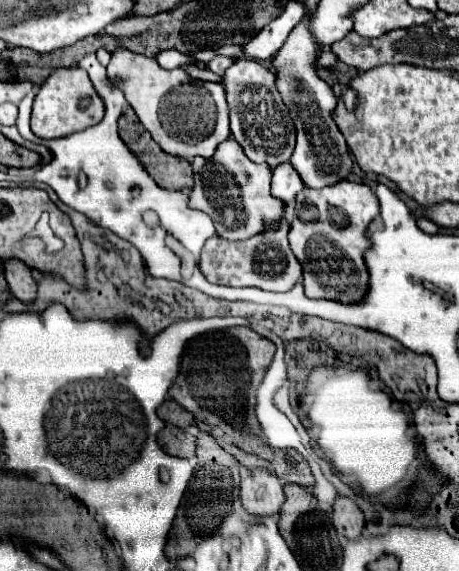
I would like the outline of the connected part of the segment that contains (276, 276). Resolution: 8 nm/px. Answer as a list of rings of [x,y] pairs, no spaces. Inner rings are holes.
[[[283,217],[279,229],[255,235],[247,241],[227,241],[219,235],[207,239],[201,251],[201,271],[211,283],[231,287],[259,287],[265,291],[289,291],[301,279],[301,265],[287,241],[289,223]]]

